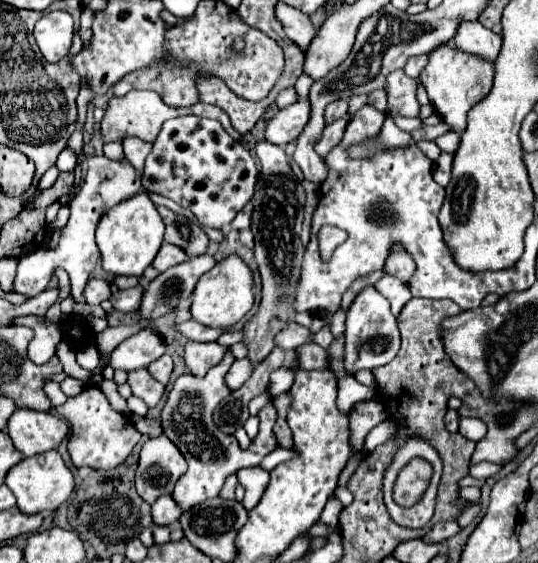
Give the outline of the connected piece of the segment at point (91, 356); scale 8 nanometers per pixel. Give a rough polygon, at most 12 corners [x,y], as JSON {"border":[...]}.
{"border":[[82,347],[76,351],[80,367],[92,371],[98,367],[96,347]]}

